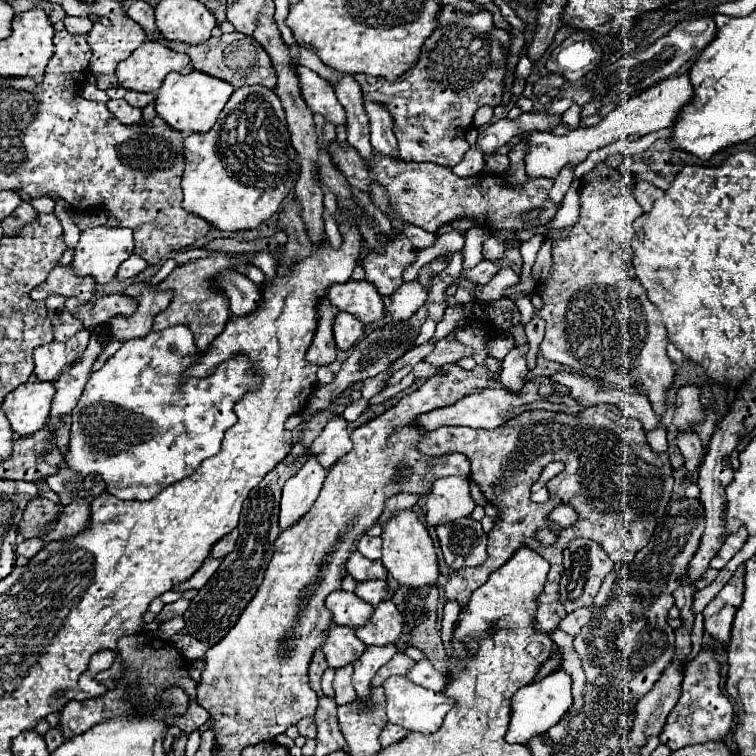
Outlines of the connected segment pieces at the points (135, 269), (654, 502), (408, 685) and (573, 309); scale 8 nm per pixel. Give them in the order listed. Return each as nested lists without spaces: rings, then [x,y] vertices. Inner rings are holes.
[[[130,256],[122,266],[120,266],[120,270],[118,270],[118,278],[120,280],[128,280],[128,278],[134,278],[134,276],[138,276],[140,272],[144,272],[146,270],[146,262],[140,258],[140,256]]]
[[[600,404],[578,414],[530,410],[520,414],[514,422],[494,430],[446,426],[428,432],[424,440],[418,442],[418,450],[430,458],[452,452],[464,454],[470,460],[470,480],[484,492],[492,506],[500,508],[496,526],[488,534],[488,560],[478,568],[456,570],[444,586],[446,602],[456,600],[460,608],[466,608],[472,592],[482,586],[494,570],[506,564],[518,548],[526,546],[550,562],[548,580],[542,596],[538,596],[534,618],[534,628],[548,634],[556,630],[566,616],[558,600],[562,550],[566,544],[574,538],[590,538],[602,546],[612,562],[630,562],[634,554],[648,544],[658,520],[666,514],[674,484],[668,454],[652,452],[640,420],[622,416],[614,404]],[[554,460],[564,462],[566,468],[546,484],[550,492],[548,502],[534,504],[530,500],[530,488],[540,478],[542,468]],[[560,504],[570,504],[578,512],[578,520],[560,528],[556,544],[546,548],[534,540],[536,530],[540,526],[550,526],[548,514]]]
[[[390,676],[384,682],[386,690],[386,712],[388,712],[388,722],[398,724],[410,732],[422,732],[422,734],[434,734],[440,730],[444,716],[454,708],[454,700],[450,700],[442,692],[432,692],[424,686],[414,684],[406,676]]]
[[[600,162],[582,178],[580,218],[572,226],[572,234],[562,240],[552,240],[552,272],[538,284],[538,294],[544,300],[538,316],[546,322],[546,336],[540,344],[540,352],[546,360],[560,362],[592,378],[602,378],[612,386],[632,386],[640,394],[650,396],[654,412],[662,416],[666,410],[666,392],[674,380],[674,364],[666,354],[668,336],[660,312],[648,300],[642,284],[638,284],[632,260],[628,260],[632,258],[630,242],[636,234],[634,220],[642,214],[644,212],[634,198],[634,184],[624,184],[618,170],[610,170],[604,162]]]

